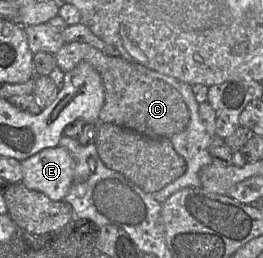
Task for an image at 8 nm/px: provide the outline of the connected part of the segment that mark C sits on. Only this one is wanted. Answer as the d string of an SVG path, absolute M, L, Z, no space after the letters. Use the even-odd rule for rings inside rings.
M72 42L64 44L55 58L64 73L80 62L88 62L100 74L105 102L99 114L99 123L119 125L150 138L170 138L189 124L190 112L181 93L171 84L140 72L134 63L121 56L110 56L89 44Z

